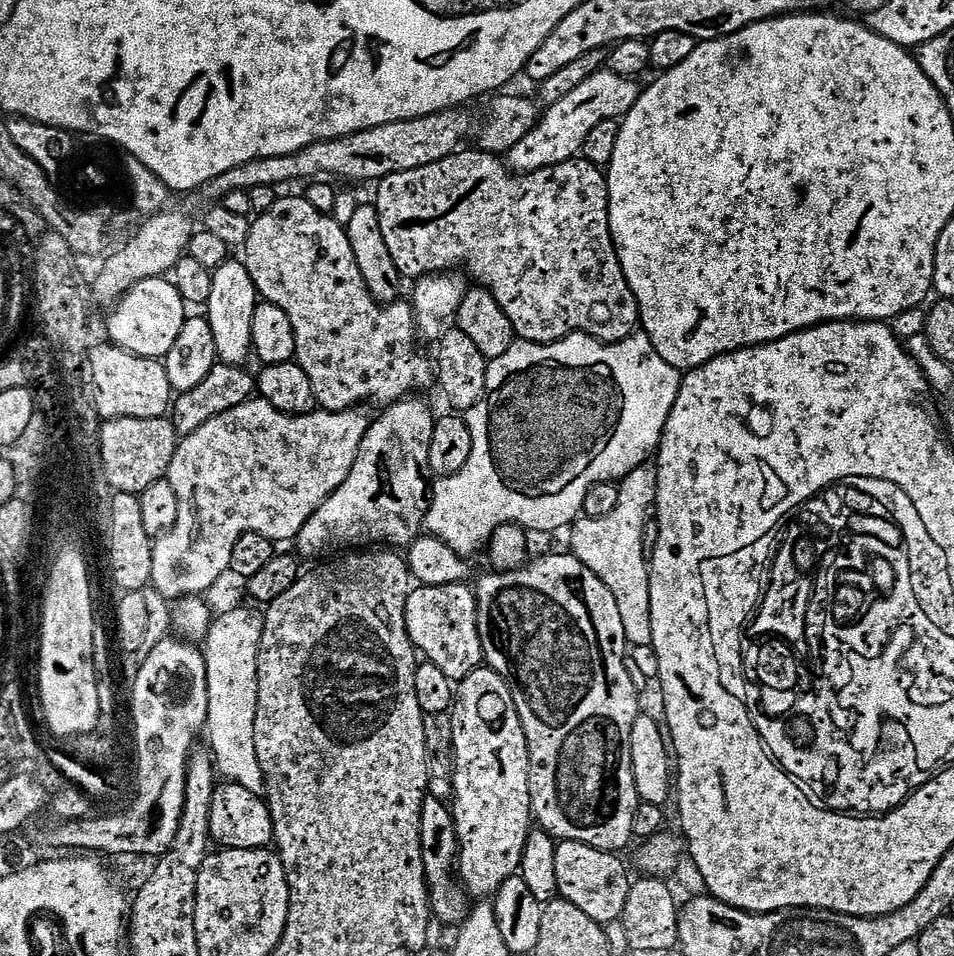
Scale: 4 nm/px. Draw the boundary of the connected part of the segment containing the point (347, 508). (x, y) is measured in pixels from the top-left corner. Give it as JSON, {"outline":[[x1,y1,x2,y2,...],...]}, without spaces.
{"outline":[[400,398,392,404,372,425,363,429,360,447,341,479,338,487,317,507,316,511,305,520,300,527,298,543,300,543,301,561,316,556,320,548,324,548,333,540,336,544,352,544,348,546,376,546,379,540,389,540,392,544,400,544,408,536,408,527,412,519,420,512,420,503,426,500,426,484,424,488,425,469,422,461,426,456,426,438,431,437,434,427,434,415,420,400]]}

